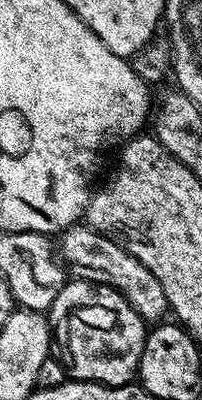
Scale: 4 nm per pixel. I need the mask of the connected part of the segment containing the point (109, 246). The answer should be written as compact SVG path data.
M79 223L72 225L68 229L63 229L60 234L60 240L57 242L56 249L60 254L60 260L68 270L71 278L79 281L95 281L97 285L107 285L124 295L124 299L147 323L158 323L163 320L162 316L167 316L170 304L152 271L140 263L140 259L130 257L127 269L122 269L118 277L112 270L102 270L102 260L106 253L119 252L118 242L108 239L103 233L97 233L95 229L90 228L89 224Z

